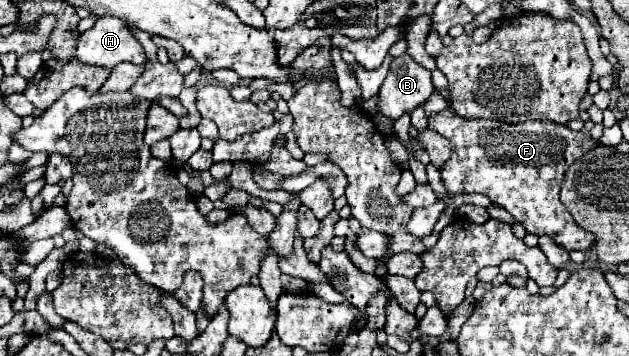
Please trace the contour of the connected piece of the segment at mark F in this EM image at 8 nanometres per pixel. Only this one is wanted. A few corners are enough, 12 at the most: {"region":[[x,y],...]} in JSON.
{"region":[[449,108],[427,128],[453,144],[451,194],[485,194],[529,234],[587,250],[559,200],[599,146],[555,122],[505,124]]}

